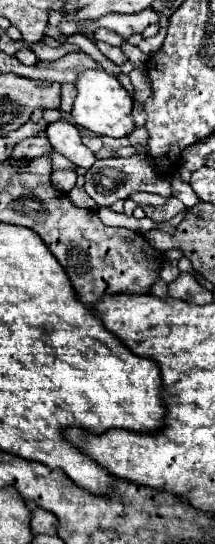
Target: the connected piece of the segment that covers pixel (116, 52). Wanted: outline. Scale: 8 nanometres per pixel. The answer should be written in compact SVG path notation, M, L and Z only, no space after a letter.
M96 42L96 46L98 46L98 50L100 50L110 62L114 62L114 64L118 64L118 66L122 66L122 64L128 60L118 46L108 46L108 44L104 44L104 42Z

